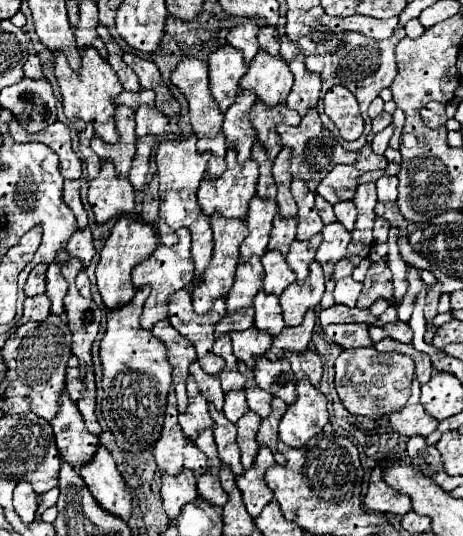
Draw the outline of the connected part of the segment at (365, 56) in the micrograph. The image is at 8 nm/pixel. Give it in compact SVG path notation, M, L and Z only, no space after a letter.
M399 25L395 29L395 33L389 37L389 39L383 39L383 41L377 41L377 39L369 39L365 35L359 35L355 31L351 33L345 33L345 39L341 41L339 49L333 51L333 53L323 53L323 55L313 55L313 57L305 57L305 65L309 71L315 71L319 73L322 79L322 91L321 96L317 104L317 109L324 126L329 126L328 123L333 123L324 112L323 97L331 87L335 85L343 85L347 87L359 101L361 105L361 115L365 119L365 131L361 135L361 139L353 141L353 143L347 143L347 141L341 141L341 145L347 149L347 151L359 151L363 145L365 145L365 139L371 131L371 119L367 115L367 107L369 103L381 93L381 89L389 87L391 81L395 79L397 75L397 63L395 63L395 45L405 37L405 31L403 27Z

